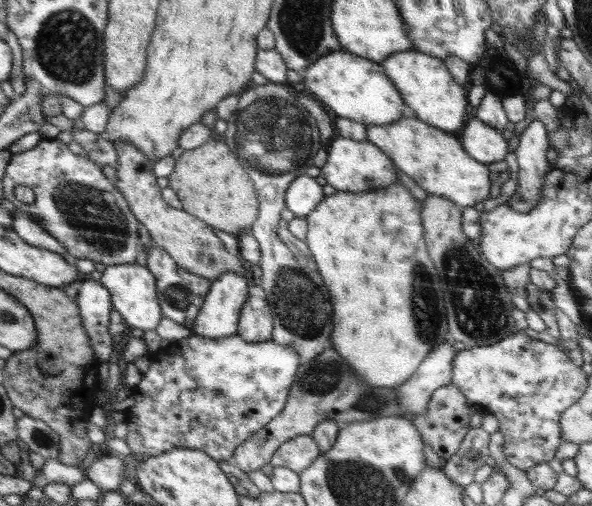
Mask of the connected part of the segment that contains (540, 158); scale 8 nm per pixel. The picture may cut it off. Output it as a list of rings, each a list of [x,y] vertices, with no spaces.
[[[533,119],[520,134],[519,146],[515,150],[519,176],[517,188],[509,202],[513,211],[529,213],[538,205],[540,190],[550,169],[550,162],[545,157],[549,148],[548,132],[544,122]]]

